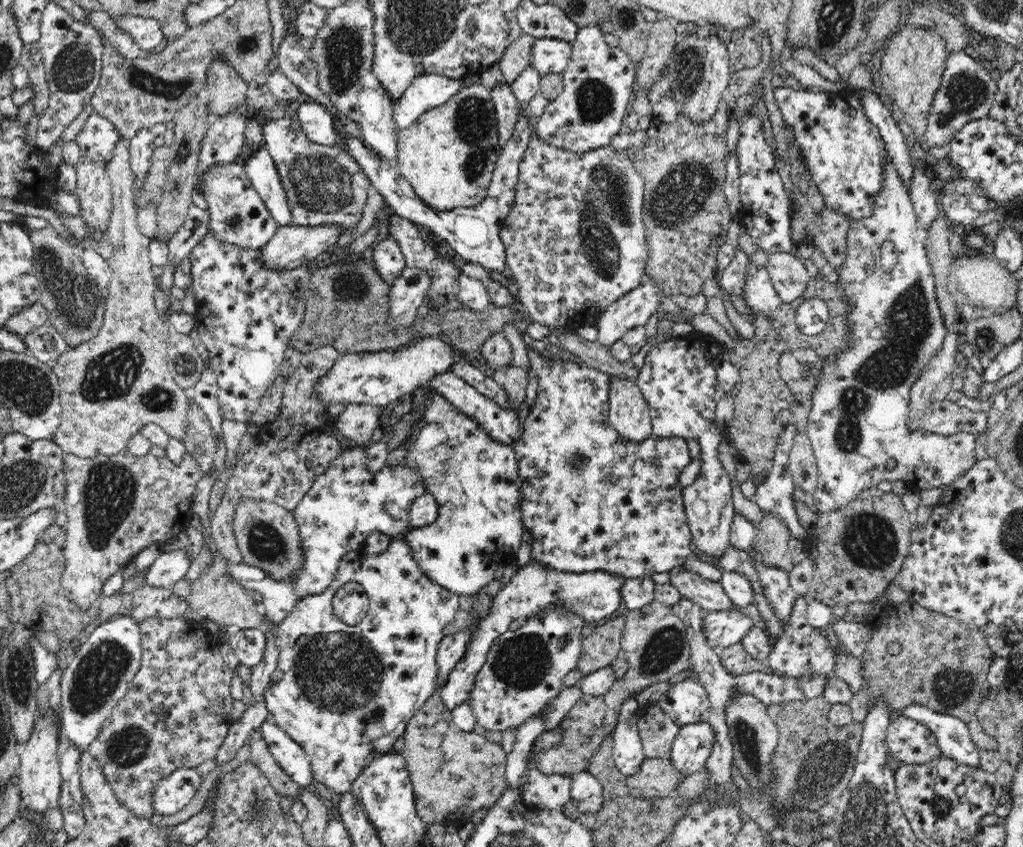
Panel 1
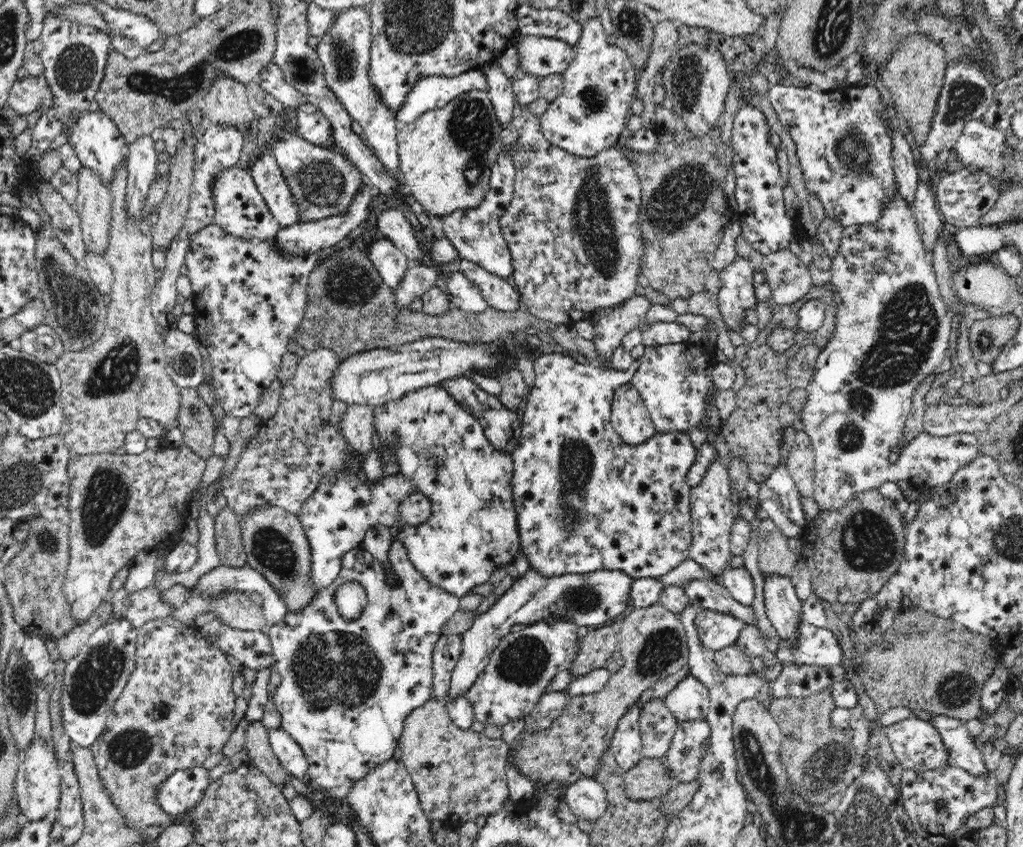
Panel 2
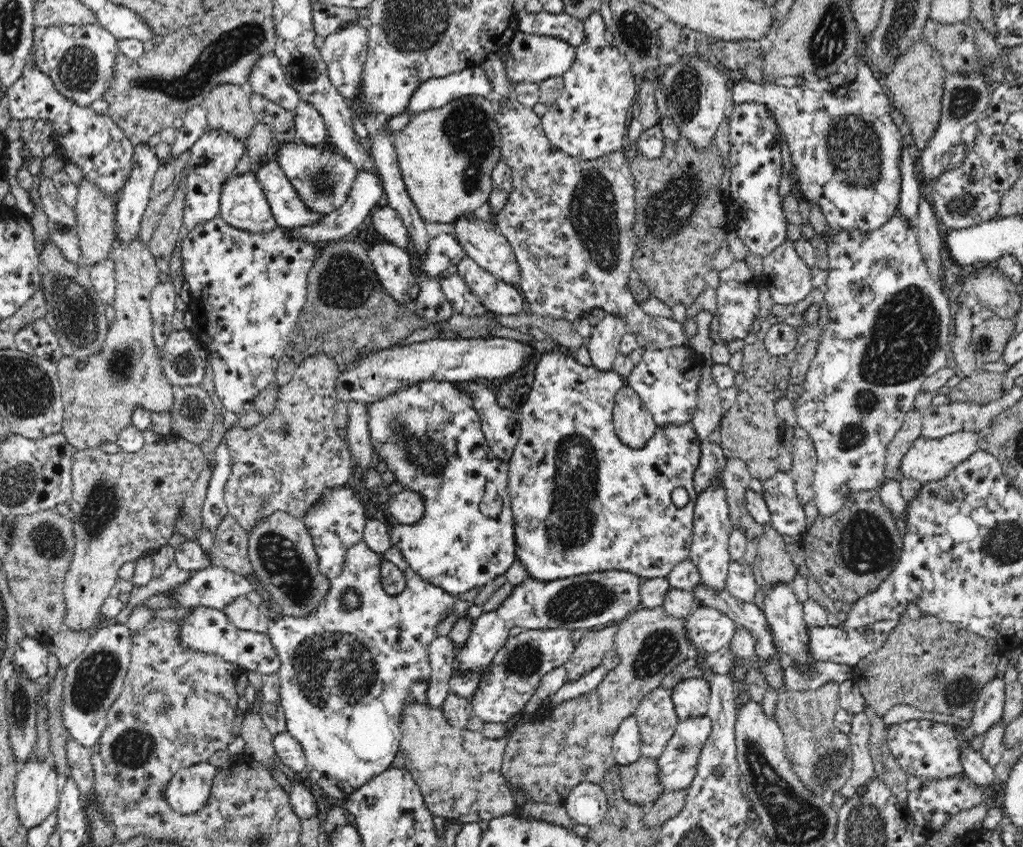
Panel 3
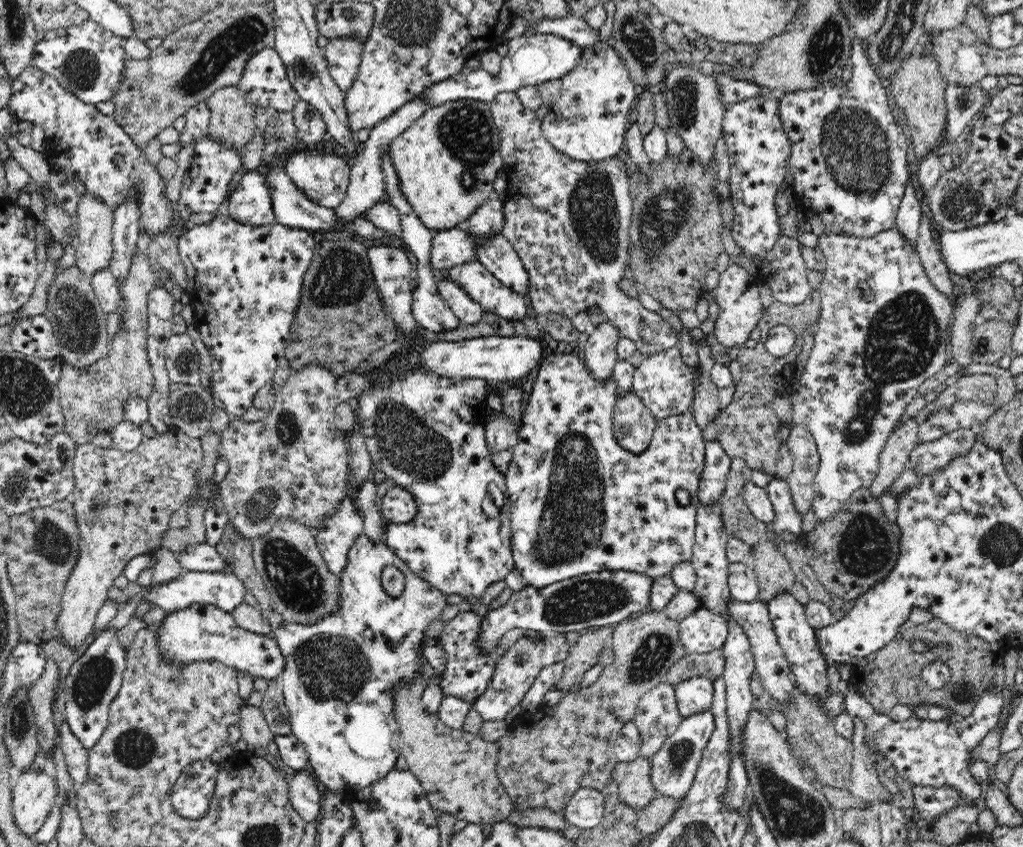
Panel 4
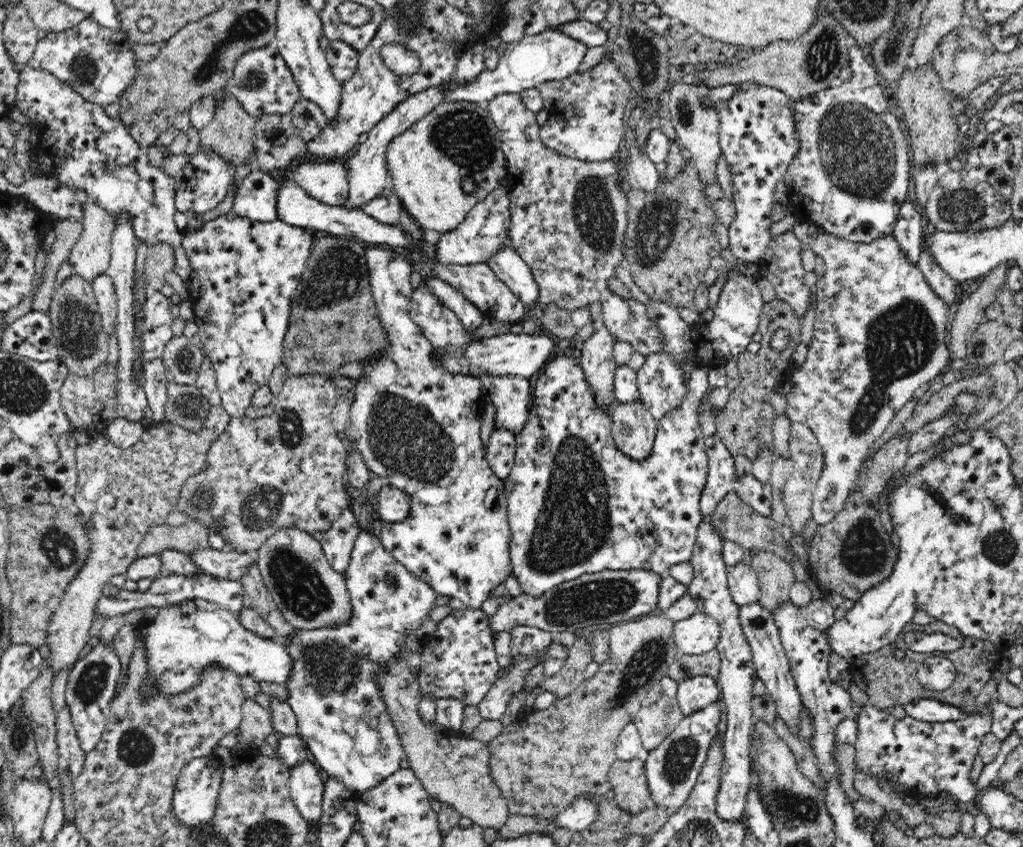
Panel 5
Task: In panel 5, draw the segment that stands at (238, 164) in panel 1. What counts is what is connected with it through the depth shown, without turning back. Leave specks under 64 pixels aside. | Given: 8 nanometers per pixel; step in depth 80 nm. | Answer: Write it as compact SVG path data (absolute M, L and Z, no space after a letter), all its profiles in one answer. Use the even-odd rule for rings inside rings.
M260 169L252 171L238 182L232 212L251 222L277 220L278 181L274 173Z

